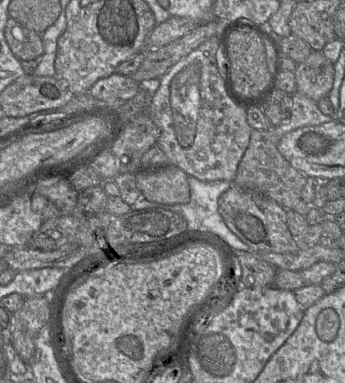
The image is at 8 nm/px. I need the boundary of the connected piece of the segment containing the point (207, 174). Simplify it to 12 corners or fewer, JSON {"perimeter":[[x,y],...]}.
{"perimeter":[[221,30],[160,78],[170,164],[233,182],[252,128],[217,67]]}

